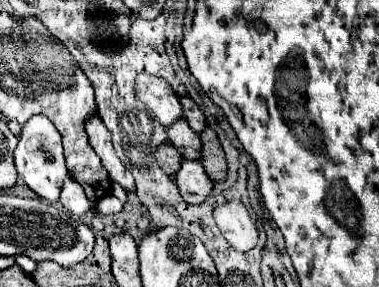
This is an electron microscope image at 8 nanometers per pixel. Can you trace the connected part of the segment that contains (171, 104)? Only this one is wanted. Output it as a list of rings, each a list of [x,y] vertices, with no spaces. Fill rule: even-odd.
[[[139,74],[135,82],[135,90],[137,90],[139,100],[155,114],[155,118],[165,128],[177,122],[177,118],[183,118],[179,96],[163,78]]]

